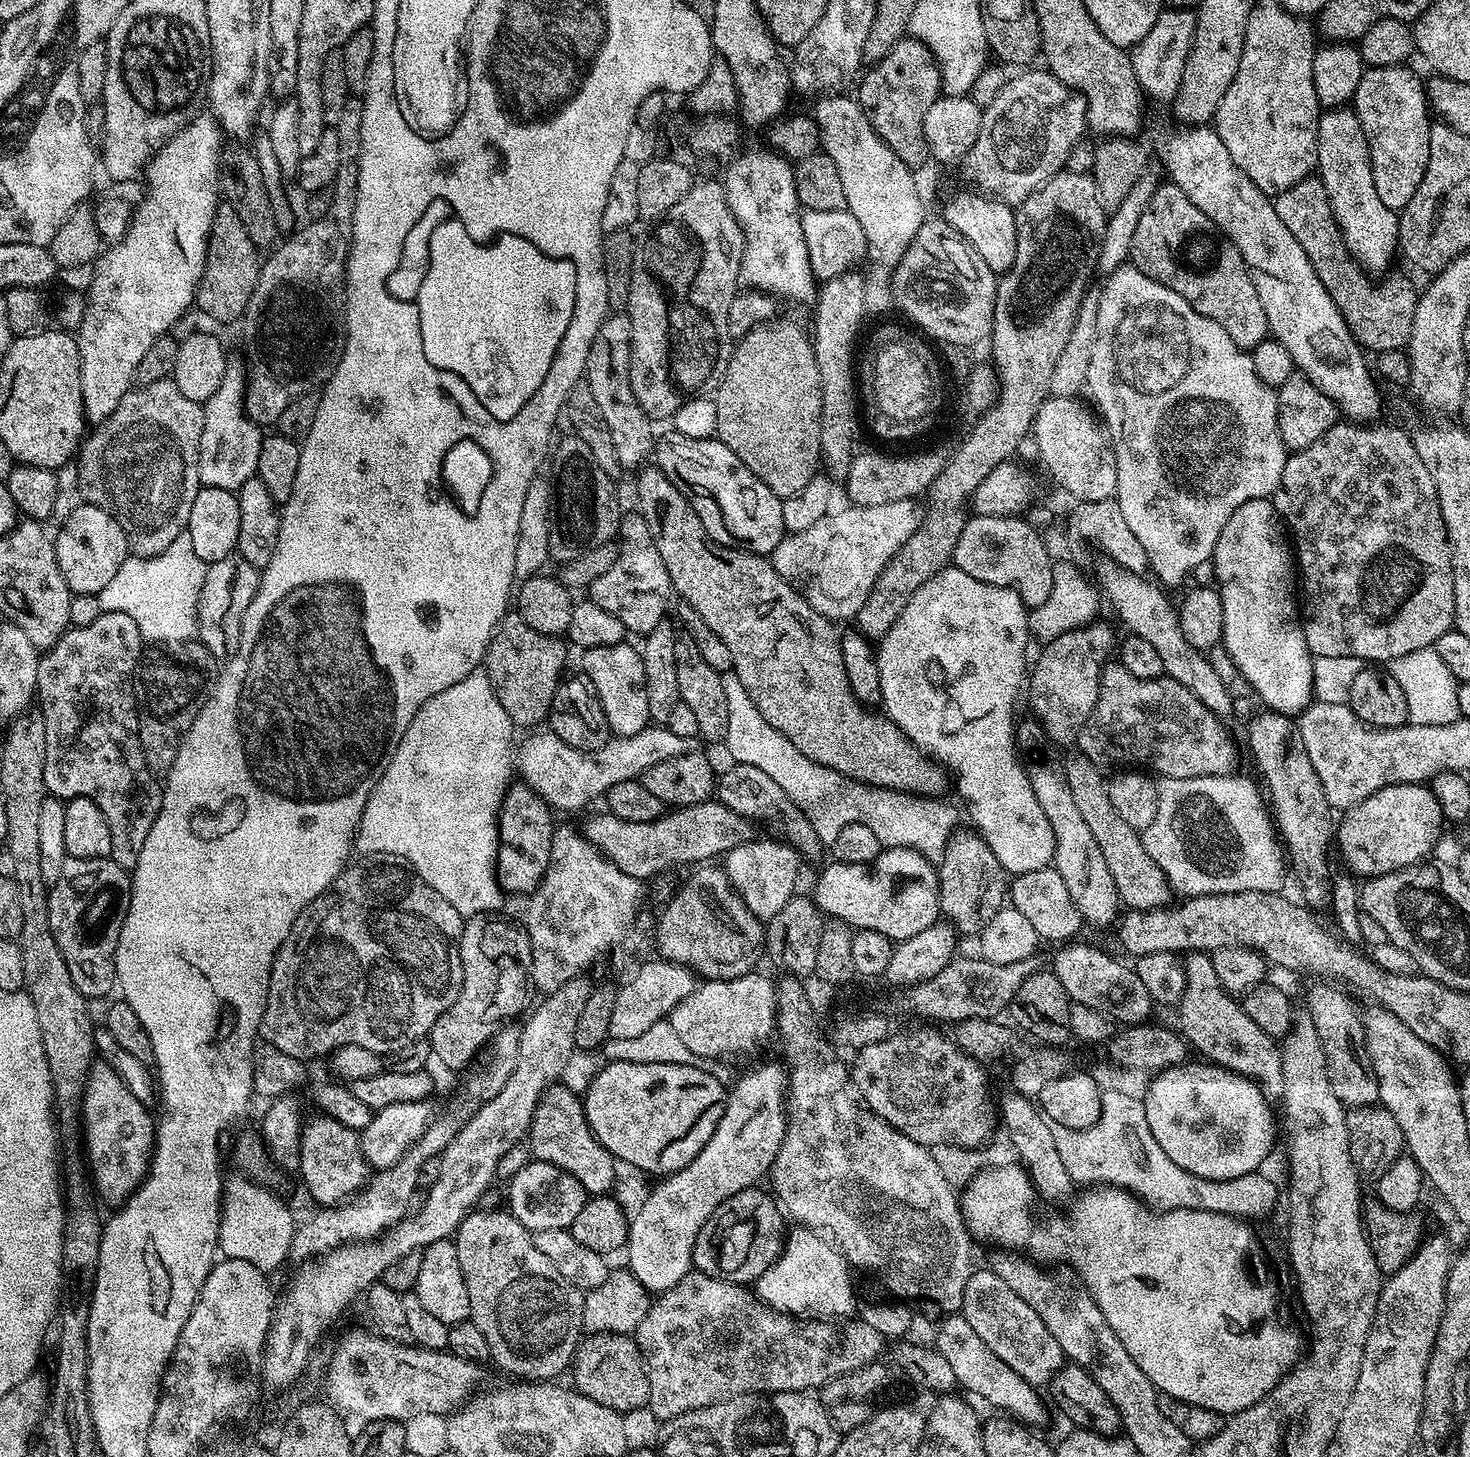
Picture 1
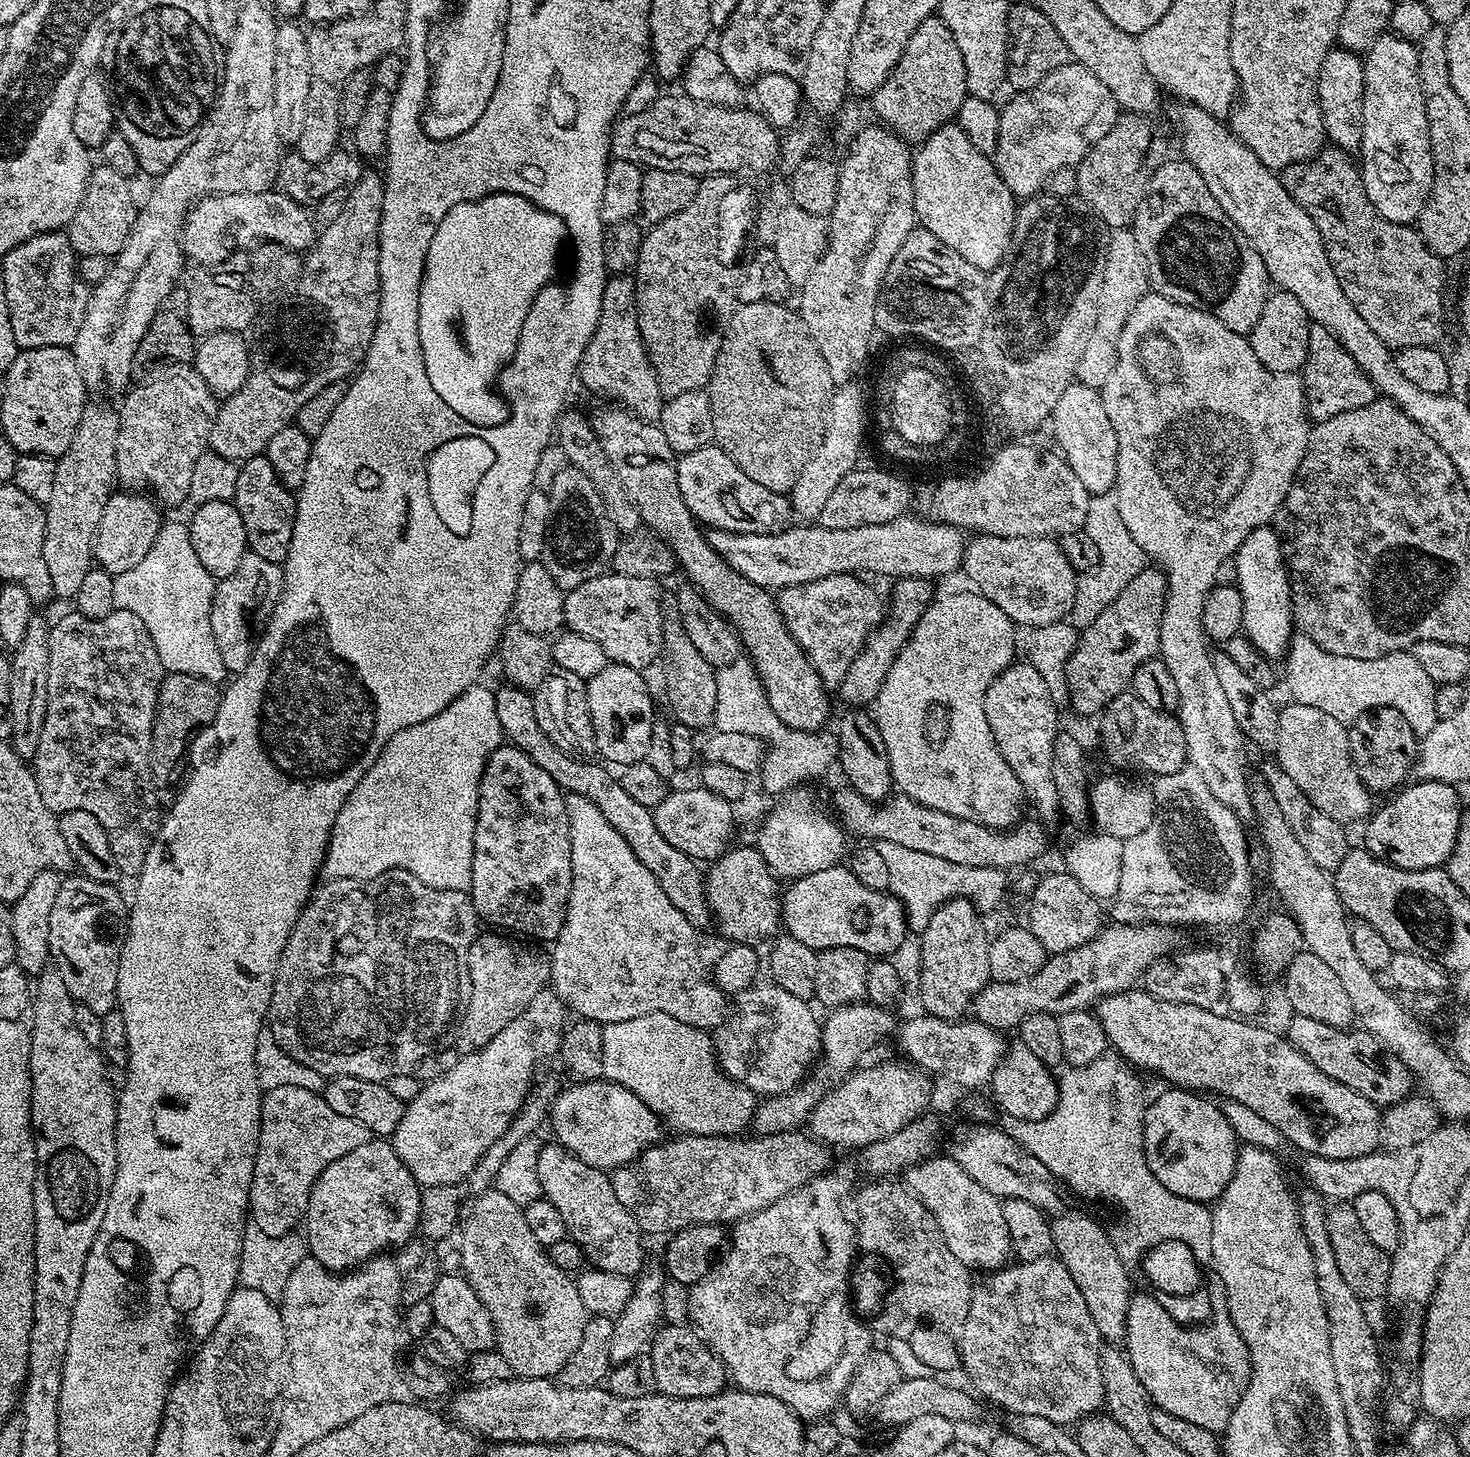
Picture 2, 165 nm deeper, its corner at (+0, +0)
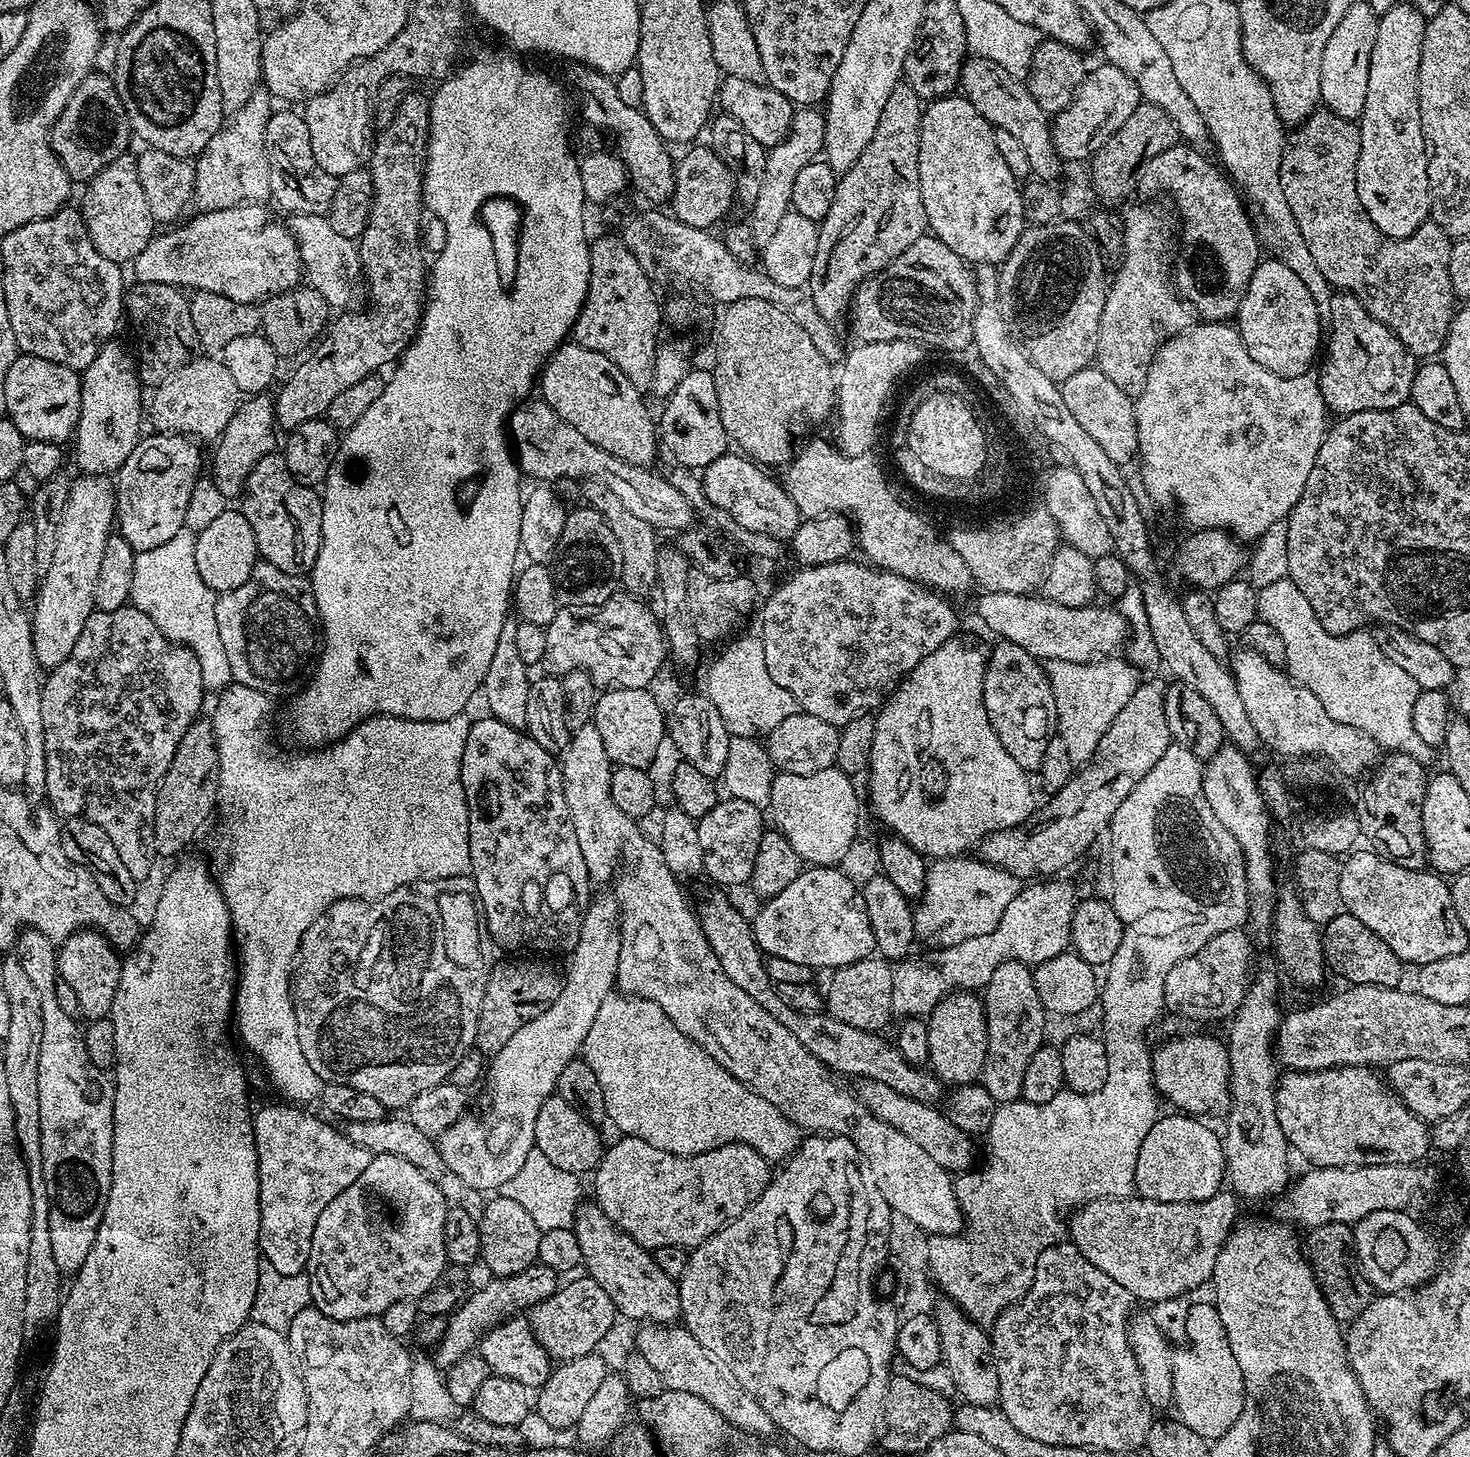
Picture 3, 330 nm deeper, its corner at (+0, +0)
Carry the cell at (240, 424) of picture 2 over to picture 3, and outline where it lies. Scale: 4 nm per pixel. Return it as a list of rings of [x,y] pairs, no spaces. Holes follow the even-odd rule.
[[[256,394],[245,399],[237,408],[234,418],[226,426],[224,435],[215,441],[212,452],[212,472],[210,479],[222,490],[222,494],[229,498],[239,497],[244,490],[244,483],[250,470],[263,456],[273,455],[278,448],[276,436],[272,428],[277,427],[274,415],[274,404],[267,395]]]

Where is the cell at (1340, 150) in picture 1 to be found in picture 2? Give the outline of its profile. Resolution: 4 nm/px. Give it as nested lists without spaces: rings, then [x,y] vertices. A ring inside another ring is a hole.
[[[1336,46],[1326,54],[1318,70],[1318,102],[1322,110],[1325,137],[1335,147],[1352,154],[1362,142],[1362,102],[1364,101],[1364,61],[1355,52]]]

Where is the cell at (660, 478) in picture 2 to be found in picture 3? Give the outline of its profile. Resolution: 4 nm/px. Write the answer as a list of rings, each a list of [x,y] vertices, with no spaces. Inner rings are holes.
[[[565,342],[548,357],[538,376],[538,392],[566,422],[586,438],[594,446],[606,450],[606,454],[614,454],[614,458],[622,458],[631,464],[641,466],[655,465],[656,448],[658,452],[658,424],[648,413],[648,404],[644,401],[645,393],[636,387],[626,374],[618,370],[614,361],[598,350],[586,350],[586,346],[575,342]]]

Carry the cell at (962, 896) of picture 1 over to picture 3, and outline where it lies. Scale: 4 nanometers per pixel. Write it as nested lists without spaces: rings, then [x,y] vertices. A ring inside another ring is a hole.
[[[957,990],[948,993],[926,1017],[928,1025],[928,1064],[944,1086],[975,1084],[981,1079],[988,1035],[984,1001],[975,991]]]

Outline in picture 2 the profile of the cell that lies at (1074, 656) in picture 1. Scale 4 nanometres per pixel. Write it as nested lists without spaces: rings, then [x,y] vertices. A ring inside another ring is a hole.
[[[1147,566],[1122,590],[1120,597],[1098,619],[1079,633],[1075,652],[1067,666],[1068,700],[1084,716],[1103,713],[1115,696],[1122,695],[1131,685],[1134,670],[1153,659],[1160,650],[1160,627],[1164,621],[1164,603],[1168,597],[1168,577],[1159,567]]]

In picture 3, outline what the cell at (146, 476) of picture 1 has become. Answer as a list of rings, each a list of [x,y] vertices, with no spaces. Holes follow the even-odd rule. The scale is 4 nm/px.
[[[193,358],[153,391],[157,392],[152,396],[152,424],[157,433],[186,436],[200,442],[215,442],[224,435],[230,418],[234,418],[242,403],[242,394],[223,359],[204,359],[208,360]]]

